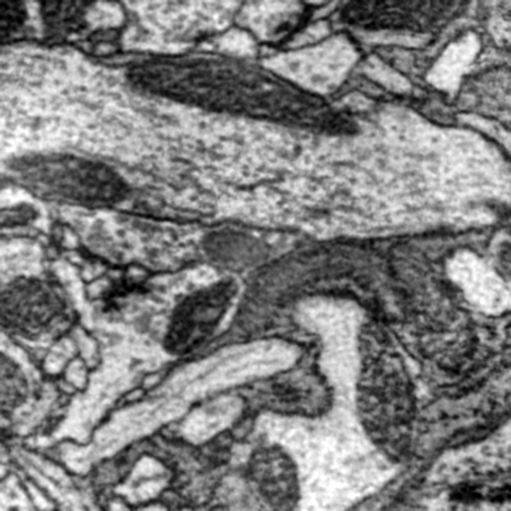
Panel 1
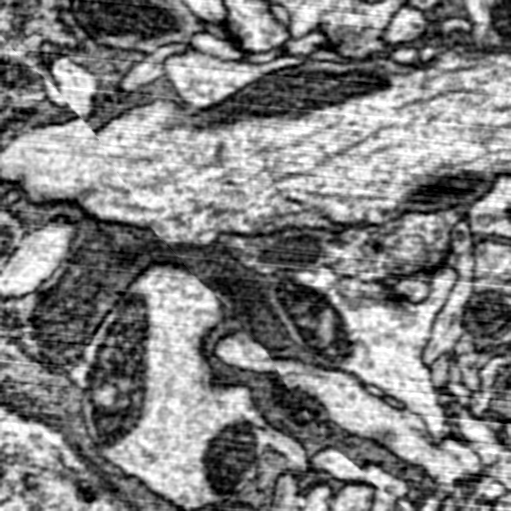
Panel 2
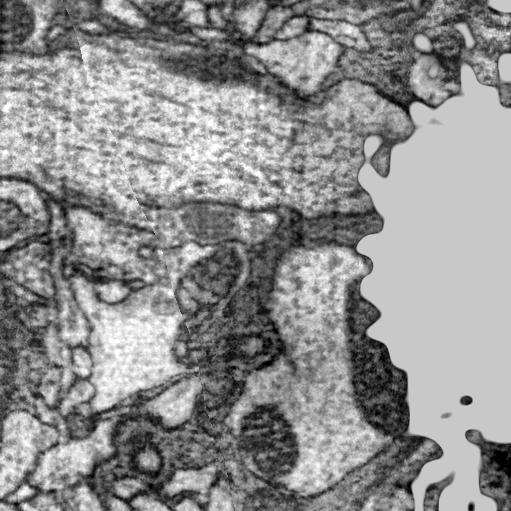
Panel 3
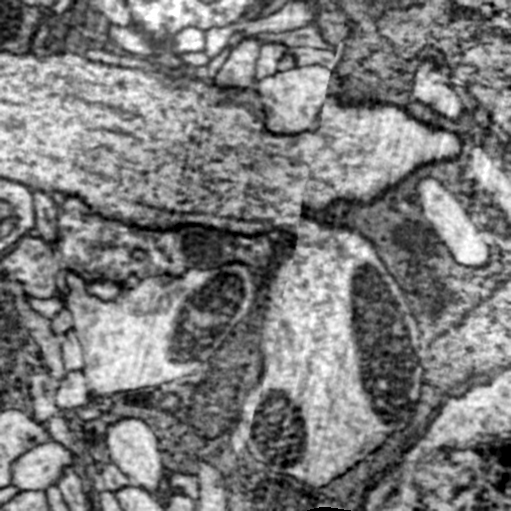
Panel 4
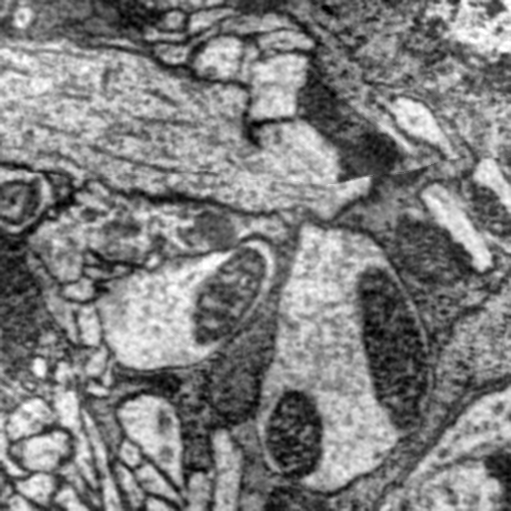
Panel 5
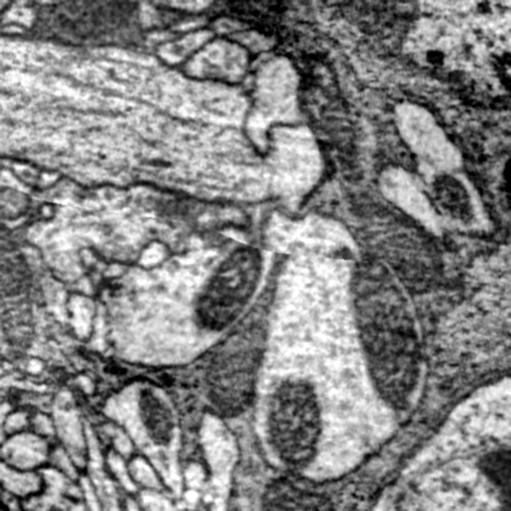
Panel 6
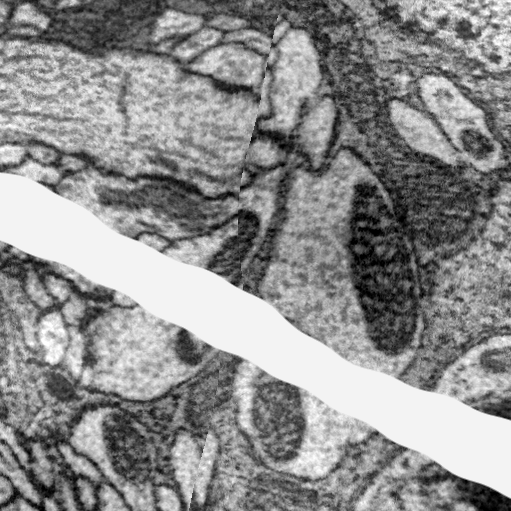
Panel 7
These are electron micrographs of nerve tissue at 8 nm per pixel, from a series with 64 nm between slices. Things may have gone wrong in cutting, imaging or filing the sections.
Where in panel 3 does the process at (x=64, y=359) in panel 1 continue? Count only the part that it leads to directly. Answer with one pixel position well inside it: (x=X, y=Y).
(x=51, y=383)

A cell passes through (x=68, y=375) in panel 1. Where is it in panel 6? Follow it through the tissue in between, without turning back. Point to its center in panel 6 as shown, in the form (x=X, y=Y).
(x=82, y=308)

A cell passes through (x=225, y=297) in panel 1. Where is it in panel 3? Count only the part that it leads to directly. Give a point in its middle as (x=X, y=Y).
(x=171, y=330)

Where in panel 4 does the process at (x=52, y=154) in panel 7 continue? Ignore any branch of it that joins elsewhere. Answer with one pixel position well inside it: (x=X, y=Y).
(x=46, y=208)

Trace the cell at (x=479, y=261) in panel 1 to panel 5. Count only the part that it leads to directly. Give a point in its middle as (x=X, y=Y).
(x=447, y=212)

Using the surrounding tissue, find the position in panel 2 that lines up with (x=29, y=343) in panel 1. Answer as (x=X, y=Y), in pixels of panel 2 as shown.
(x=488, y=352)

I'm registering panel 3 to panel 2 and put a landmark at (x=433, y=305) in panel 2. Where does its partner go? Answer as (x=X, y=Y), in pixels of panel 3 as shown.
(x=89, y=310)

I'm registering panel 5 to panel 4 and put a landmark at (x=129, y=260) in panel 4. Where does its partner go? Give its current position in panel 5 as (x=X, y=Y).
(x=149, y=245)

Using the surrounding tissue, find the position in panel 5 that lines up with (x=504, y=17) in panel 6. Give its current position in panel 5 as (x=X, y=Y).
(x=500, y=17)

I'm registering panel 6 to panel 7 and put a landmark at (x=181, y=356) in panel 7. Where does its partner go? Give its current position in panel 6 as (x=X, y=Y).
(x=210, y=311)

